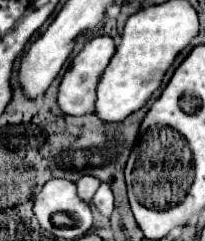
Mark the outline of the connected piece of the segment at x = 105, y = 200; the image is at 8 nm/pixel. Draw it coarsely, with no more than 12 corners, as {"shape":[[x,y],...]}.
{"shape":[[101,183],[93,197],[95,205],[105,217],[113,211],[113,191]]}

